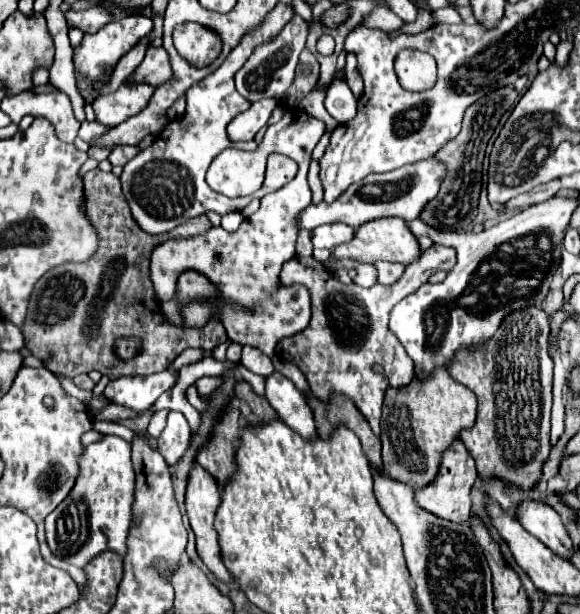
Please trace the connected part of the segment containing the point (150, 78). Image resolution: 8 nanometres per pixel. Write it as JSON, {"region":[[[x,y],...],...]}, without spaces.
{"region":[[[148,46],[146,58],[142,60],[142,64],[136,68],[136,72],[128,80],[160,86],[160,84],[168,82],[170,78],[172,78],[172,66],[170,66],[168,52],[164,48]]]}

